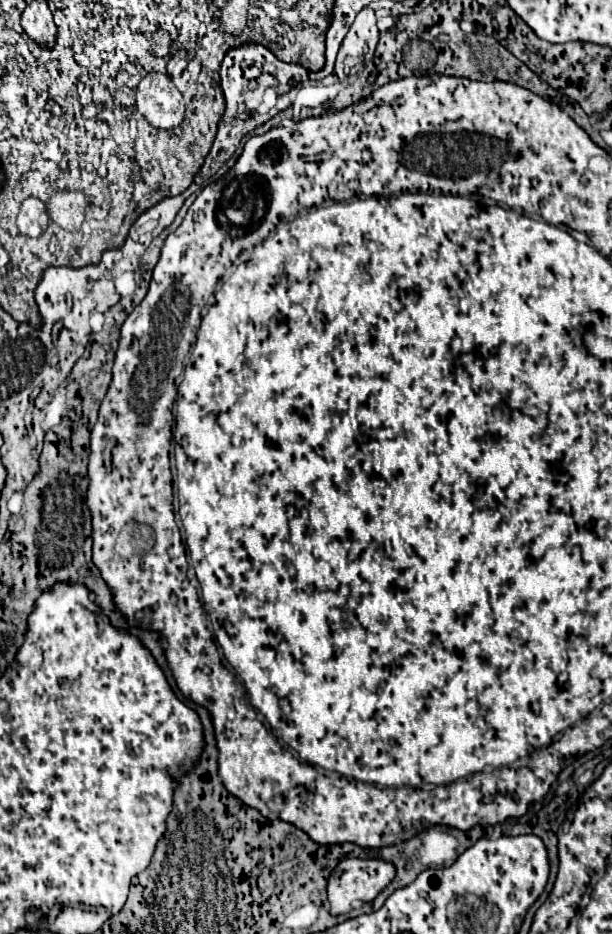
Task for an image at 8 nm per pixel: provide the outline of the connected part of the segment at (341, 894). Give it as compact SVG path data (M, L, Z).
M344 859L336 865L328 881L328 901L330 901L330 915L338 917L352 909L354 901L372 903L376 895L392 881L396 869L392 863L382 859Z

